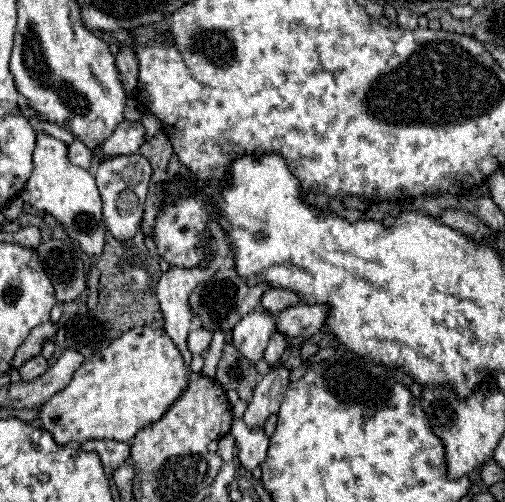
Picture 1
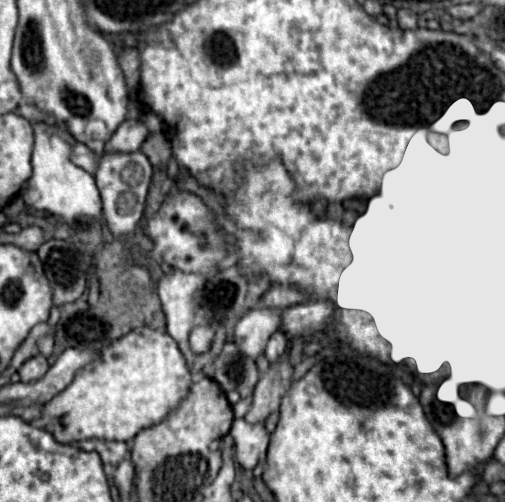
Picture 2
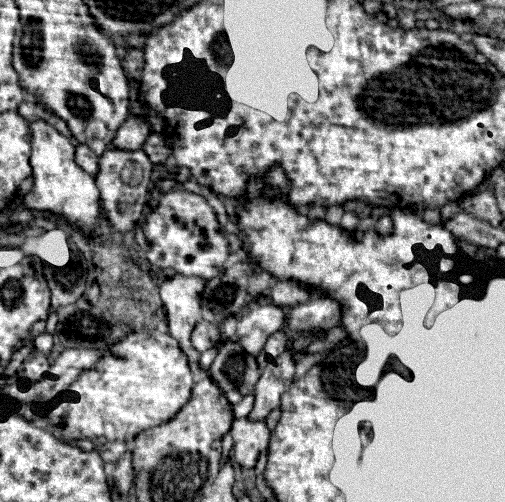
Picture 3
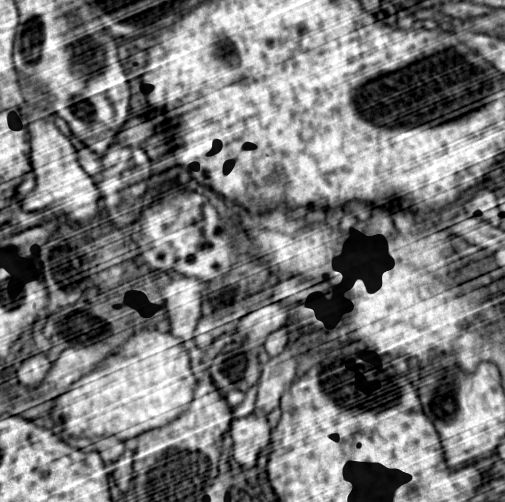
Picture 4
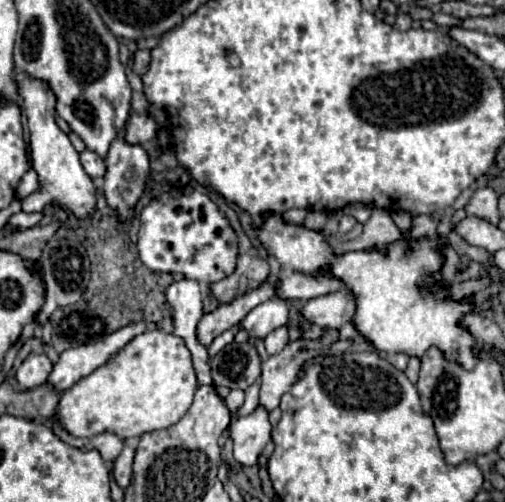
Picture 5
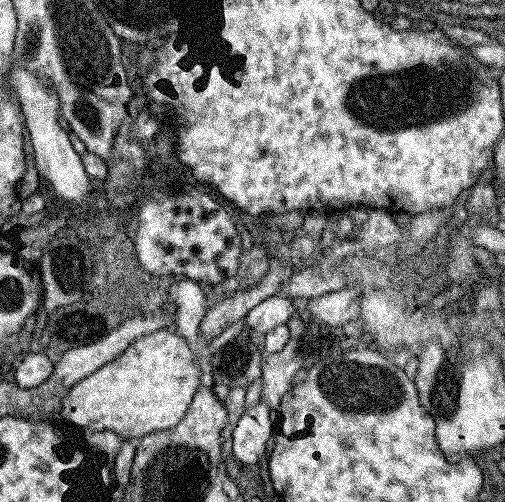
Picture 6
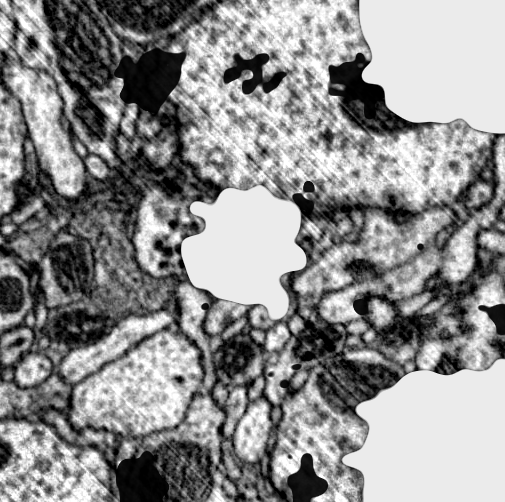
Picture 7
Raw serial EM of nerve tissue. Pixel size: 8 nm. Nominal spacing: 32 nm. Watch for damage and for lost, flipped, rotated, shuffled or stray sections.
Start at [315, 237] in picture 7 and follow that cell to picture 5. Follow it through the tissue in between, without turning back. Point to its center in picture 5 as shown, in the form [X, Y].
[315, 221]

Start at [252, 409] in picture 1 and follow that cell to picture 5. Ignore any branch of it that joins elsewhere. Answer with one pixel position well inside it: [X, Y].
[279, 372]

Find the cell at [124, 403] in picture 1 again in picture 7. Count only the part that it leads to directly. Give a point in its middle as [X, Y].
[148, 391]

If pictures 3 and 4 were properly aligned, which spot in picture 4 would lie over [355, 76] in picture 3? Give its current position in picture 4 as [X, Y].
[355, 76]

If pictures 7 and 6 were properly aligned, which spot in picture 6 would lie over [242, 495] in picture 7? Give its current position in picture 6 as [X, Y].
[242, 495]

